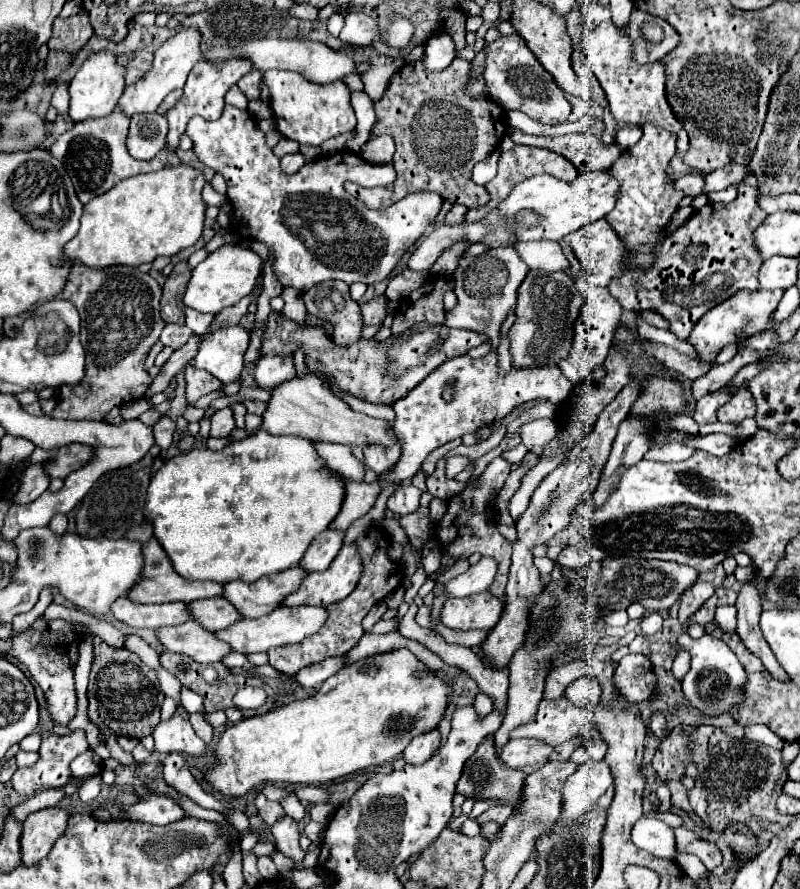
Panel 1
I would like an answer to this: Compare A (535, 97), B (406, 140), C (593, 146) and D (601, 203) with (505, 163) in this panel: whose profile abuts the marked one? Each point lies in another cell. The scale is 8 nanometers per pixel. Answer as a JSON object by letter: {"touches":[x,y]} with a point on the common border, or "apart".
{"A":"apart","B":{"touches":[486,202]},"C":{"touches":[553,152]},"D":{"touches":[532,176]}}

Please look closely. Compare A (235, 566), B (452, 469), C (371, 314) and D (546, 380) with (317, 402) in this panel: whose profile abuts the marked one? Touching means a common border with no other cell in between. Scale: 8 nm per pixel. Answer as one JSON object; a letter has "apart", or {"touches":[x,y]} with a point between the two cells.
{"A":{"touches":[289,434]},"B":"apart","C":"apart","D":{"touches":[396,433]}}

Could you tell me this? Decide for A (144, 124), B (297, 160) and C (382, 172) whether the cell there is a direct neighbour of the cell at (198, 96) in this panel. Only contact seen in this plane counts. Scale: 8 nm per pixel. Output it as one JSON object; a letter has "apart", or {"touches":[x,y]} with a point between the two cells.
{"A":{"touches":[168,128]},"B":"apart","C":{"touches":[204,118]}}

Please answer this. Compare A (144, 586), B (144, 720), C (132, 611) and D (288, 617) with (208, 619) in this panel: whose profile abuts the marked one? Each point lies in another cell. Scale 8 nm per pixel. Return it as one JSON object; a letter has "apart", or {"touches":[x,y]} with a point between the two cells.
{"A":{"touches":[205,597]},"B":"apart","C":{"touches":[190,611]},"D":{"touches":[229,625]}}

